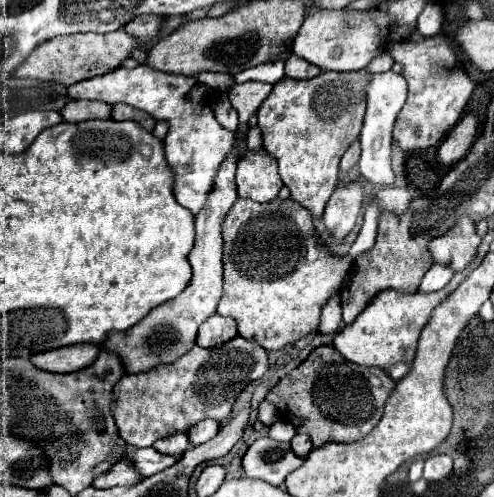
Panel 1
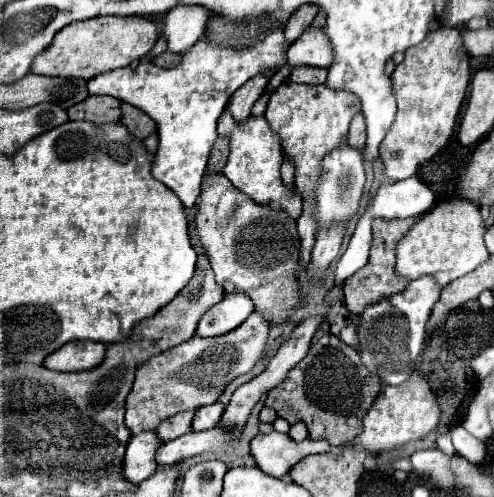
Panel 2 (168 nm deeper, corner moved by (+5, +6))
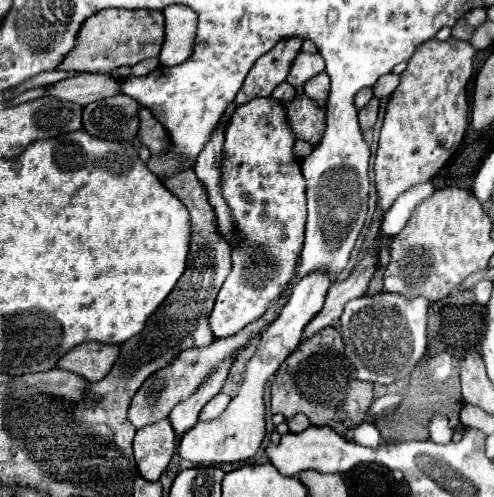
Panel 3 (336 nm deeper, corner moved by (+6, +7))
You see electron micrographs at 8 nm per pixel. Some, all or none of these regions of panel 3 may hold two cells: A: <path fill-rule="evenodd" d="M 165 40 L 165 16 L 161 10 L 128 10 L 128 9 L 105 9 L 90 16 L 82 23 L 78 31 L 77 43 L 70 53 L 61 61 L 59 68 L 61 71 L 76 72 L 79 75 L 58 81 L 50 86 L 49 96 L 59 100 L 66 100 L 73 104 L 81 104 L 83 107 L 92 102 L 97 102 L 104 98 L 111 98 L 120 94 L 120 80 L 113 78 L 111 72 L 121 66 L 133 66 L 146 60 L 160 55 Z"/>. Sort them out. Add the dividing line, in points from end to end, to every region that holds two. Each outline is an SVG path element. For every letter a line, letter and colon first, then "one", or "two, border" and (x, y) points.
A: two, border (79, 73), (103, 72), (110, 74)

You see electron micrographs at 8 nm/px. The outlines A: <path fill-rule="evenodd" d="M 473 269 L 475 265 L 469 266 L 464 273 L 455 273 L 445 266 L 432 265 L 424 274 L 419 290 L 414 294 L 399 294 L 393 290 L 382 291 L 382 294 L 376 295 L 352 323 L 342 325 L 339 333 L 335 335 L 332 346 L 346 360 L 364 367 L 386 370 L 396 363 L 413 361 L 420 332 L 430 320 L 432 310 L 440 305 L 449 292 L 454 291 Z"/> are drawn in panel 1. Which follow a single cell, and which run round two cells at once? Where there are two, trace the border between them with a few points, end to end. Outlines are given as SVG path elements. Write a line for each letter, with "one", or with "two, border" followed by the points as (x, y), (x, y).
A: two, border (456, 273), (447, 285), (438, 290), (428, 293), (423, 293), (419, 290)

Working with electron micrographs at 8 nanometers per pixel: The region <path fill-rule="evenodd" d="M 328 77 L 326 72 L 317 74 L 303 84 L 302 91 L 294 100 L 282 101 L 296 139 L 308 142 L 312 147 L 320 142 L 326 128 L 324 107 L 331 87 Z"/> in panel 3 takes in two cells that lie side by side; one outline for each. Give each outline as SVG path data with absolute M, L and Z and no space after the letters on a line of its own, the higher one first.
M322 72L303 84L303 94L311 98L321 108L324 108L328 101L329 89L331 87L331 81L328 77L326 72Z
M298 92L292 101L282 101L288 123L292 127L296 139L310 143L312 147L322 139L326 128L326 112L318 107L311 98Z

